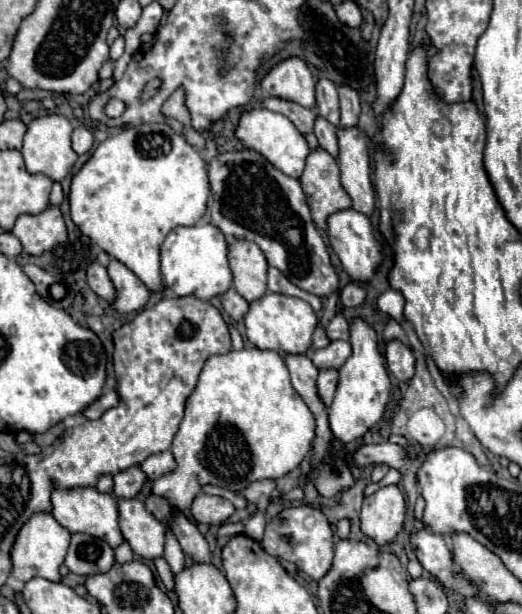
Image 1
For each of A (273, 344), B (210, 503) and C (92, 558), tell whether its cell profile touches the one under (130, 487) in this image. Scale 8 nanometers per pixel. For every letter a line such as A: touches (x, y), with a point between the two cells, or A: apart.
A: apart
B: apart
C: apart

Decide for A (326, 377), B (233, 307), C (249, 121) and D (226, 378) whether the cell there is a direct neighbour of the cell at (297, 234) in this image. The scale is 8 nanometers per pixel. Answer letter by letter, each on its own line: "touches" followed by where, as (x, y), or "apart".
A: apart
B: apart
C: touches (269, 161)
D: apart

